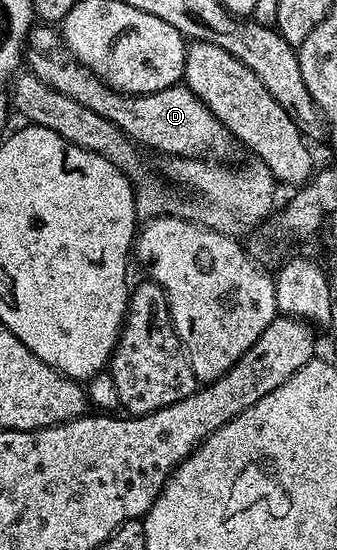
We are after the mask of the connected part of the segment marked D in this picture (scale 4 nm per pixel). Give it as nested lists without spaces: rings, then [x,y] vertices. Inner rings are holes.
[[[33,25],[26,43],[26,66],[38,80],[70,96],[70,100],[78,100],[78,104],[90,108],[90,112],[110,120],[141,147],[149,146],[160,154],[173,154],[171,157],[176,160],[222,160],[234,146],[234,139],[226,127],[187,86],[177,84],[153,94],[120,94],[111,90],[94,71],[66,55],[66,47],[51,25]]]

